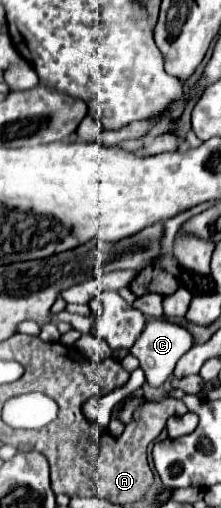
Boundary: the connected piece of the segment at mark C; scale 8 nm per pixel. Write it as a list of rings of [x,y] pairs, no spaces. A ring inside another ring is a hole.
[[[150,318],[146,322],[146,328],[144,332],[140,334],[140,338],[134,342],[134,346],[128,350],[132,356],[136,356],[140,360],[140,368],[144,370],[146,374],[146,382],[152,386],[152,388],[160,388],[164,386],[168,380],[172,380],[174,376],[174,368],[176,368],[176,362],[192,348],[192,334],[178,326],[178,324],[172,324],[164,318]]]

